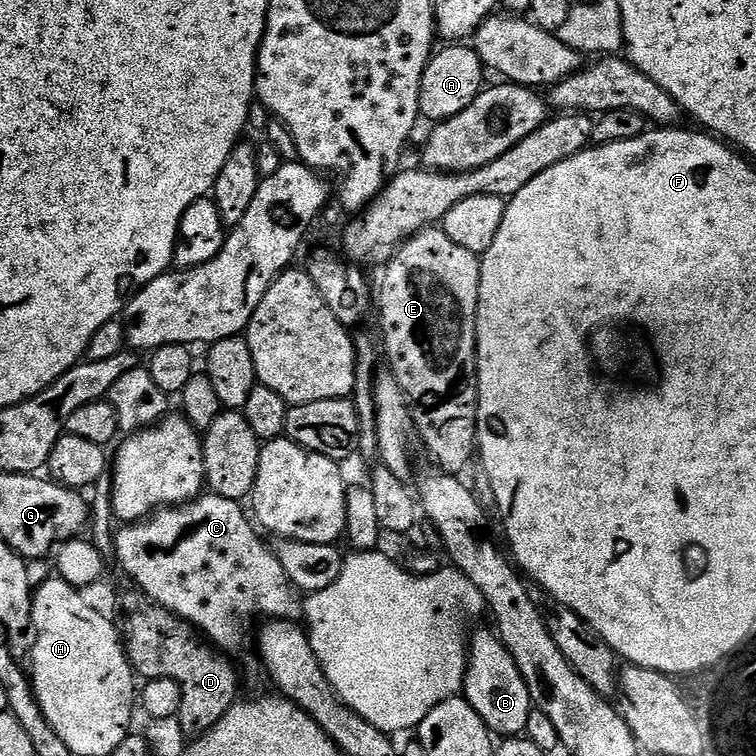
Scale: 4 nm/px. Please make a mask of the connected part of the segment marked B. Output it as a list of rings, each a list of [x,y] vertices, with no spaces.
[[[480,630],[470,638],[468,665],[465,668],[462,694],[479,717],[486,722],[489,731],[504,738],[521,735],[527,726],[534,705],[529,688],[521,676],[516,663],[499,637],[490,630]]]

